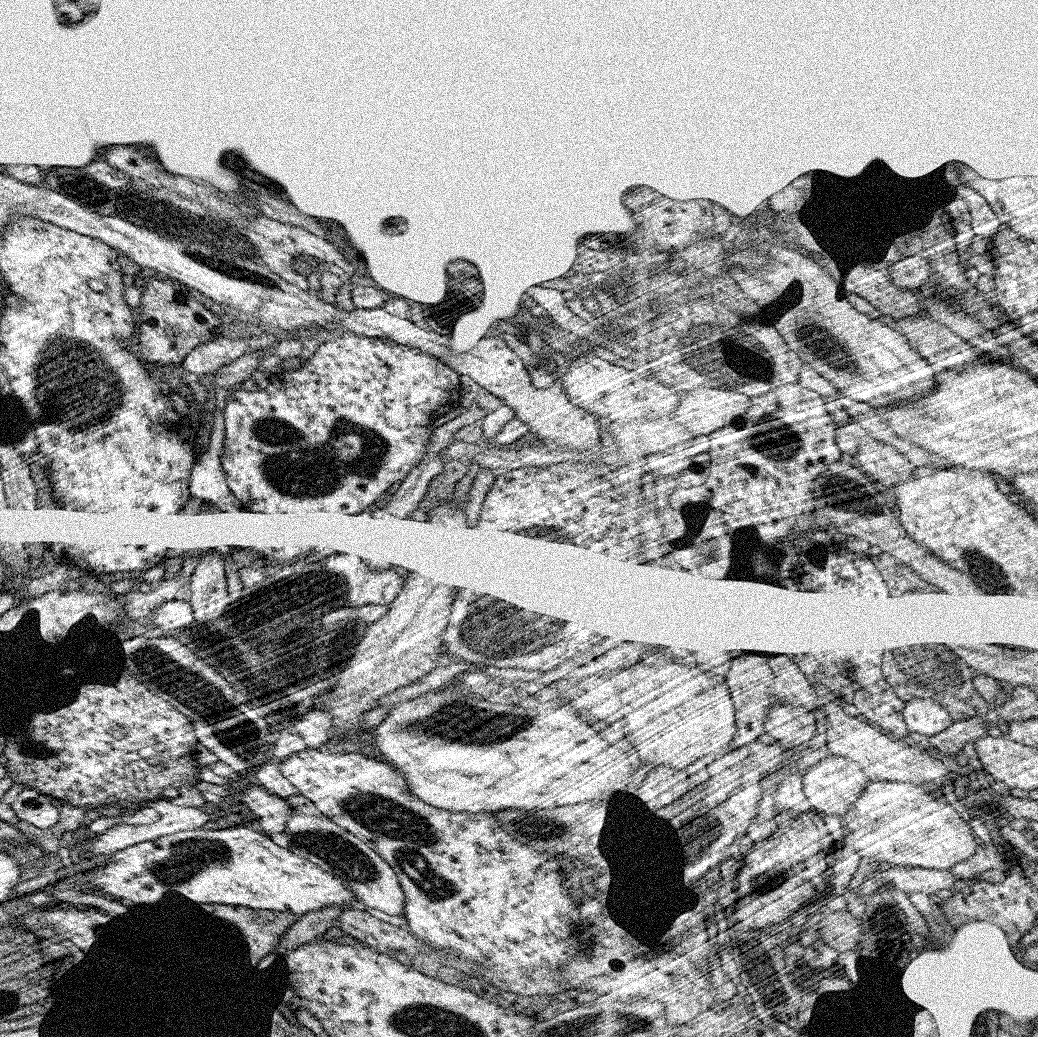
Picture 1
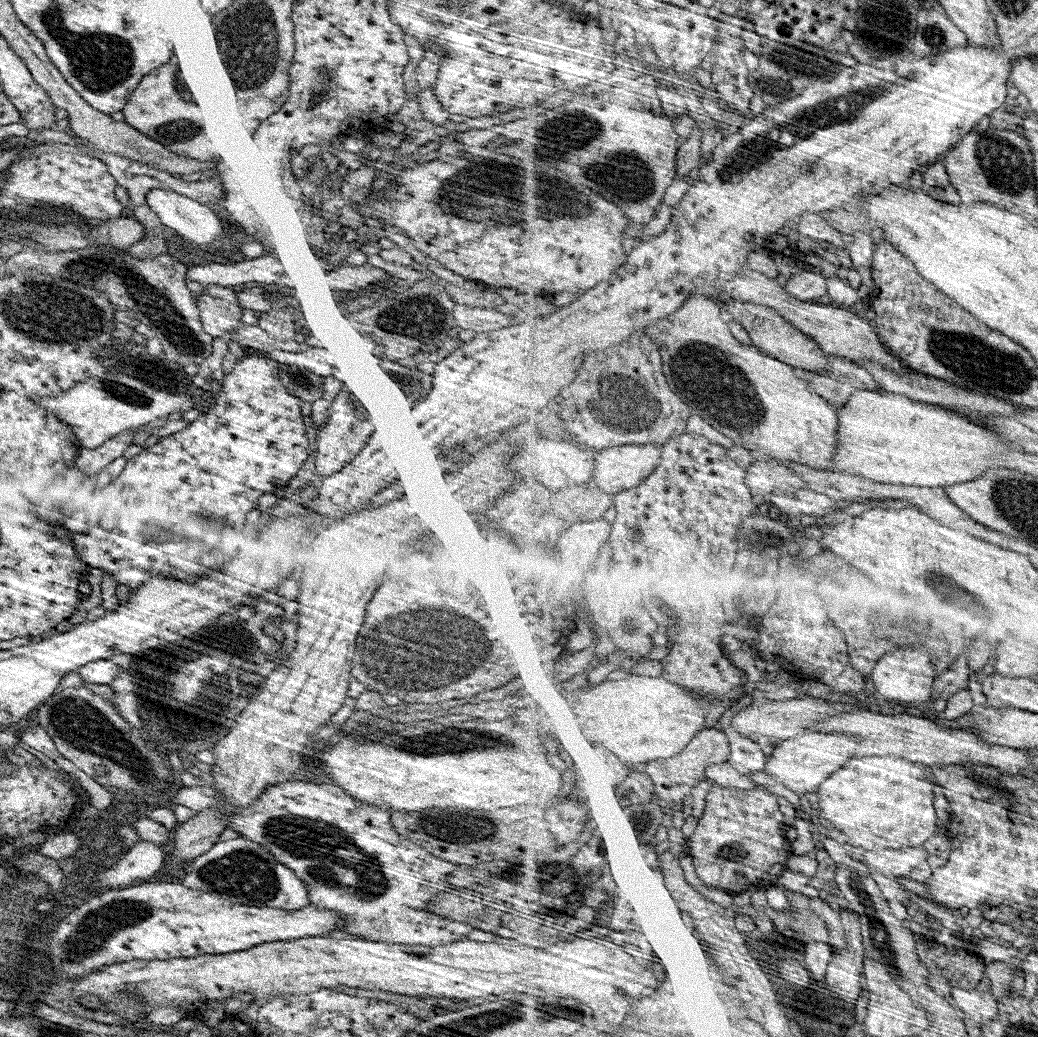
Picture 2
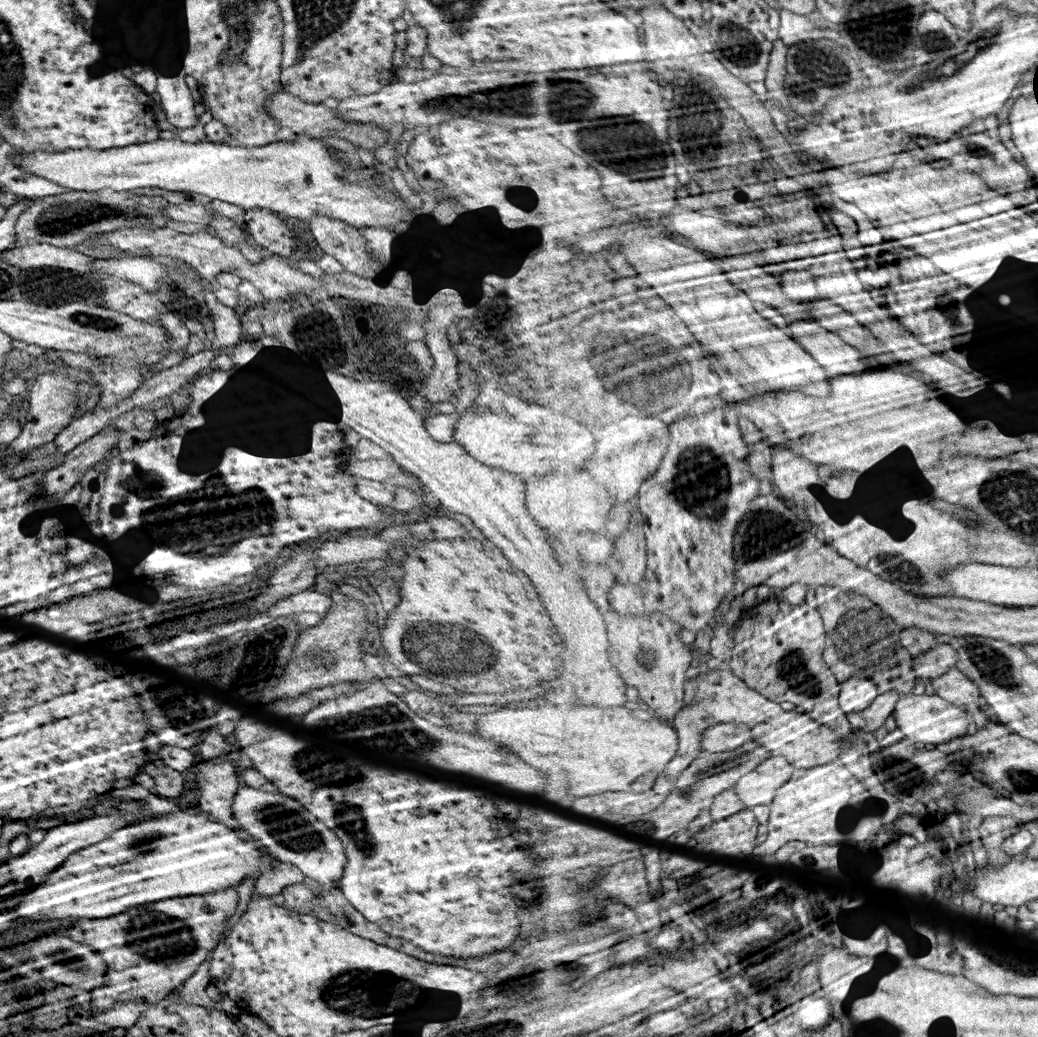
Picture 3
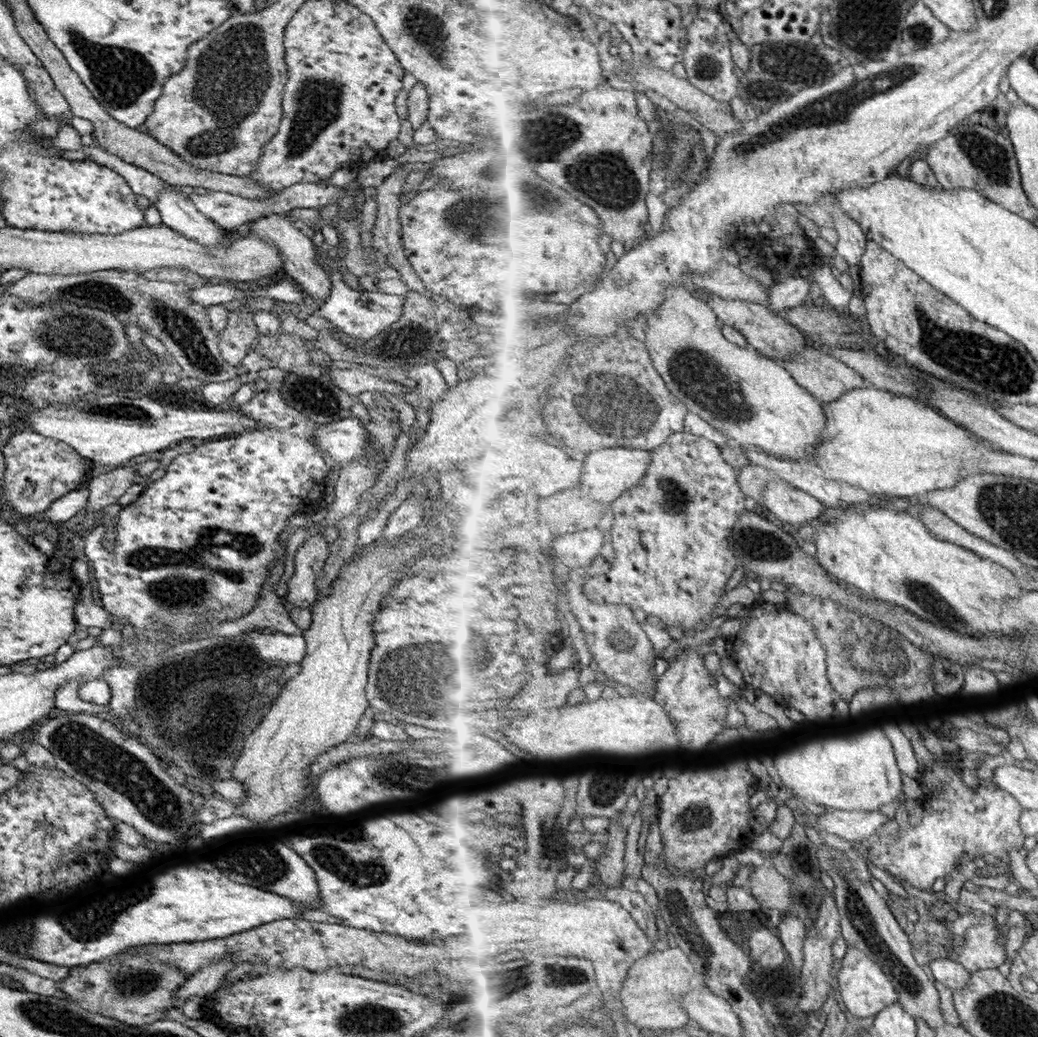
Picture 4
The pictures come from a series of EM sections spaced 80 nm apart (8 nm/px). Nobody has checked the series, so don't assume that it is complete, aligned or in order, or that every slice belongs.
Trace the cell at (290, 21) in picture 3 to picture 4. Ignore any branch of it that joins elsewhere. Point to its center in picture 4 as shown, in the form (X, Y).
(337, 107)

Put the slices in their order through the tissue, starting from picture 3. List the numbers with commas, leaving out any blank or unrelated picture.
3, 1, 4, 2

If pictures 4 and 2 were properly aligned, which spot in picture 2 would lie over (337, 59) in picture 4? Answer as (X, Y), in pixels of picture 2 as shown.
(343, 36)

